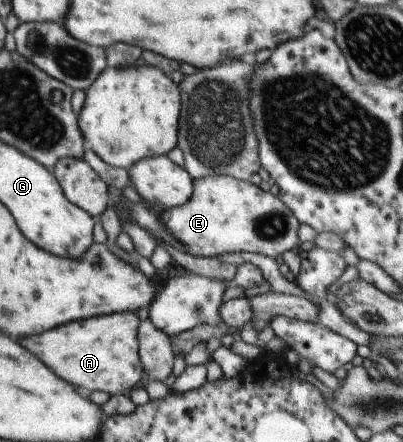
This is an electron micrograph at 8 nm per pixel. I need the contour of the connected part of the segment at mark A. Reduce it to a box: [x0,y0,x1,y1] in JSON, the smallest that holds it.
[18,312,144,394]

